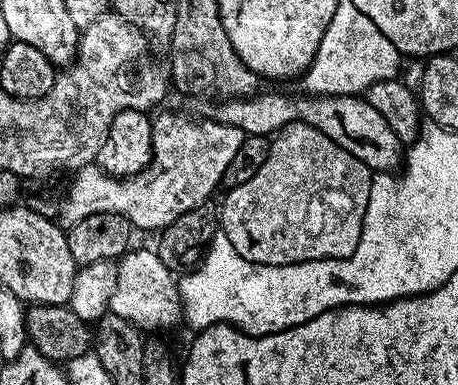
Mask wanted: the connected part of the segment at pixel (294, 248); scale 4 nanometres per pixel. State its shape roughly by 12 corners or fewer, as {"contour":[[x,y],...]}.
{"contour":[[307,123],[225,192],[244,261],[346,255],[370,167]]}

